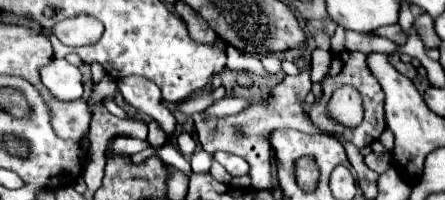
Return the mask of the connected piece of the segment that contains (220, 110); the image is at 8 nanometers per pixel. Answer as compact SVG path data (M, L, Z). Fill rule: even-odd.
M222 98L218 100L214 106L210 106L206 110L208 116L226 116L226 114L236 114L244 108L248 108L250 102L248 100L240 100L240 98Z

